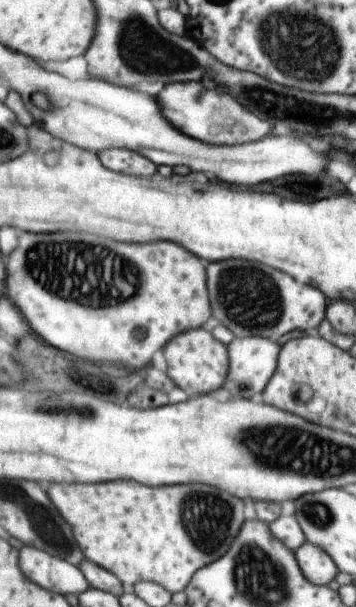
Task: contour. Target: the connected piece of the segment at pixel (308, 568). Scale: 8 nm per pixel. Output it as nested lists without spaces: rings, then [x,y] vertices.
[[[305,540],[293,554],[306,580],[314,584],[327,585],[336,576],[338,571],[336,565],[330,556],[318,546]]]

